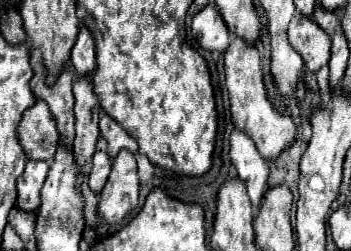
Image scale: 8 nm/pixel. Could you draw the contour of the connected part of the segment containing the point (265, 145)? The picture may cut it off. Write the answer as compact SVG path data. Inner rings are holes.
M234 38L228 46L228 50L224 52L224 64L226 64L226 86L228 86L228 94L230 94L230 102L232 102L230 112L232 112L232 122L234 122L236 130L240 130L252 138L260 156L264 156L266 162L276 160L282 154L282 150L286 150L288 146L294 144L296 124L290 118L288 110L278 110L268 100L258 50L250 44L246 44L244 40Z

